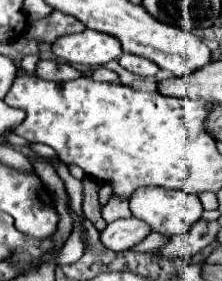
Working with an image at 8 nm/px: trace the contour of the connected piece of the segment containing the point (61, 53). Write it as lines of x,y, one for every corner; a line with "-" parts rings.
90,29
60,37
52,45
52,51
66,63
80,63
90,67
104,65
112,59
118,59
124,53
116,37
100,31
90,31

